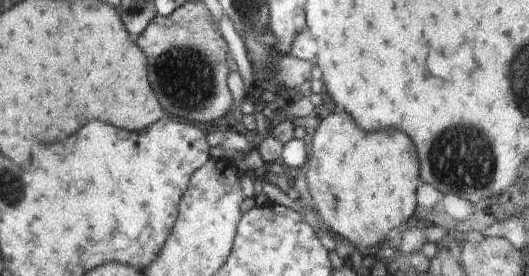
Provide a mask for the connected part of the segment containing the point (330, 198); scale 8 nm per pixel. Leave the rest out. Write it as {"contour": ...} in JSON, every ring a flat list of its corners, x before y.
{"contour":[[332,113,324,117,312,135,311,150,306,164,306,184,313,208,319,213,322,228,333,229,338,238,349,239,359,249,373,248,397,225,417,209,415,189,419,181,419,159,411,139,399,129,383,129,377,133,361,131,347,113]]}

